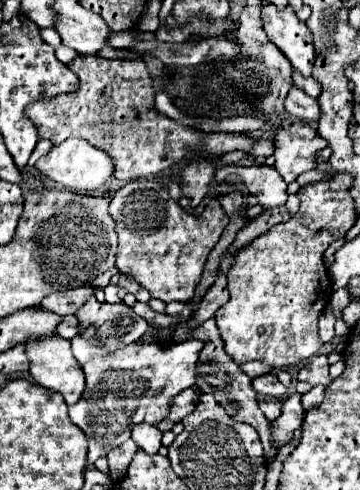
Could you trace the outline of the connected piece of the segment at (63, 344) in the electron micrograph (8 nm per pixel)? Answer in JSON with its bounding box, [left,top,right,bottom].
[26,334,84,406]

